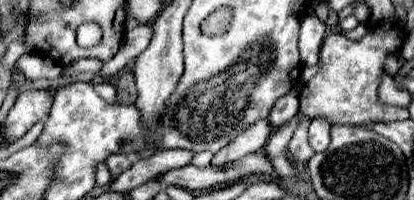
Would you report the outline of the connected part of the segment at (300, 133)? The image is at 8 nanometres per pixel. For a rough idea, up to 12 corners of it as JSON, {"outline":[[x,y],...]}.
{"outline":[[301,115],[289,155],[297,163],[307,163],[313,149],[307,141],[309,119]]}

